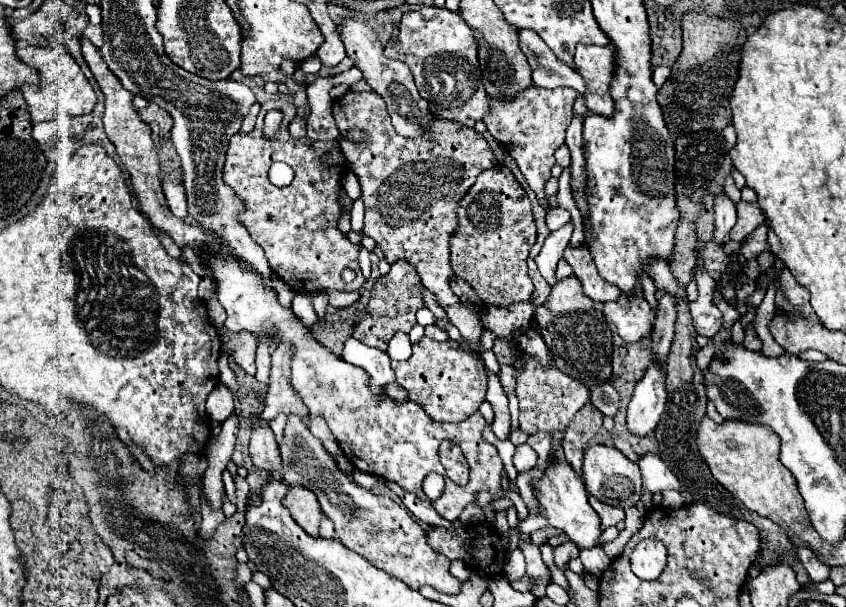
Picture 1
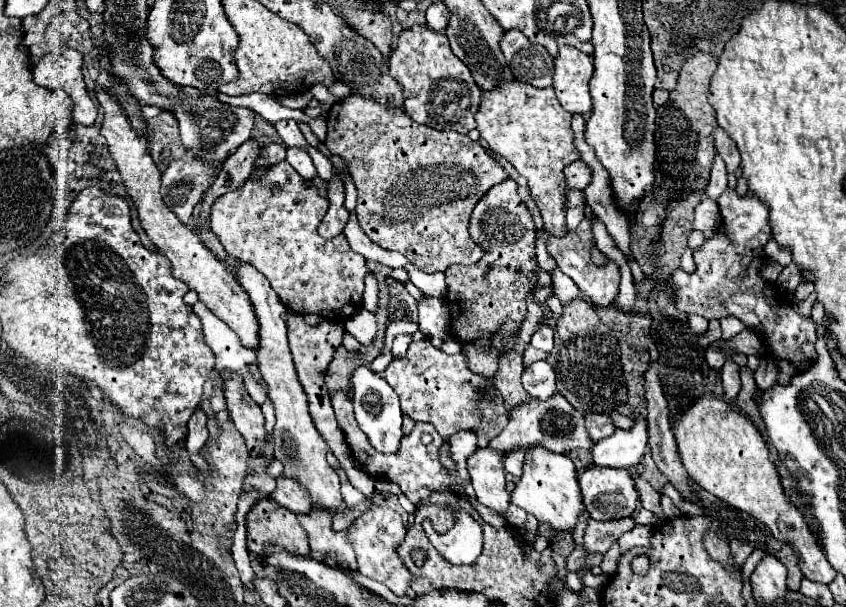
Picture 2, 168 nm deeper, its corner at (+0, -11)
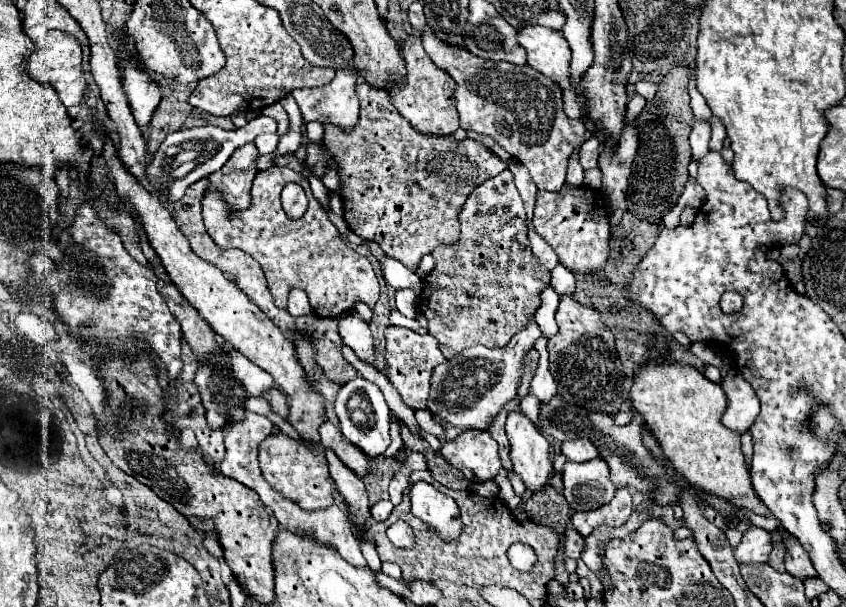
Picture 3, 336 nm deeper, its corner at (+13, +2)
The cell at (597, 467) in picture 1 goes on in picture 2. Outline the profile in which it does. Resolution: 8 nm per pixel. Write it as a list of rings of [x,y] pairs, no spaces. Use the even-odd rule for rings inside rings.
[[[591,466],[579,474],[583,506],[593,520],[631,516],[637,508],[637,490],[627,470]]]

